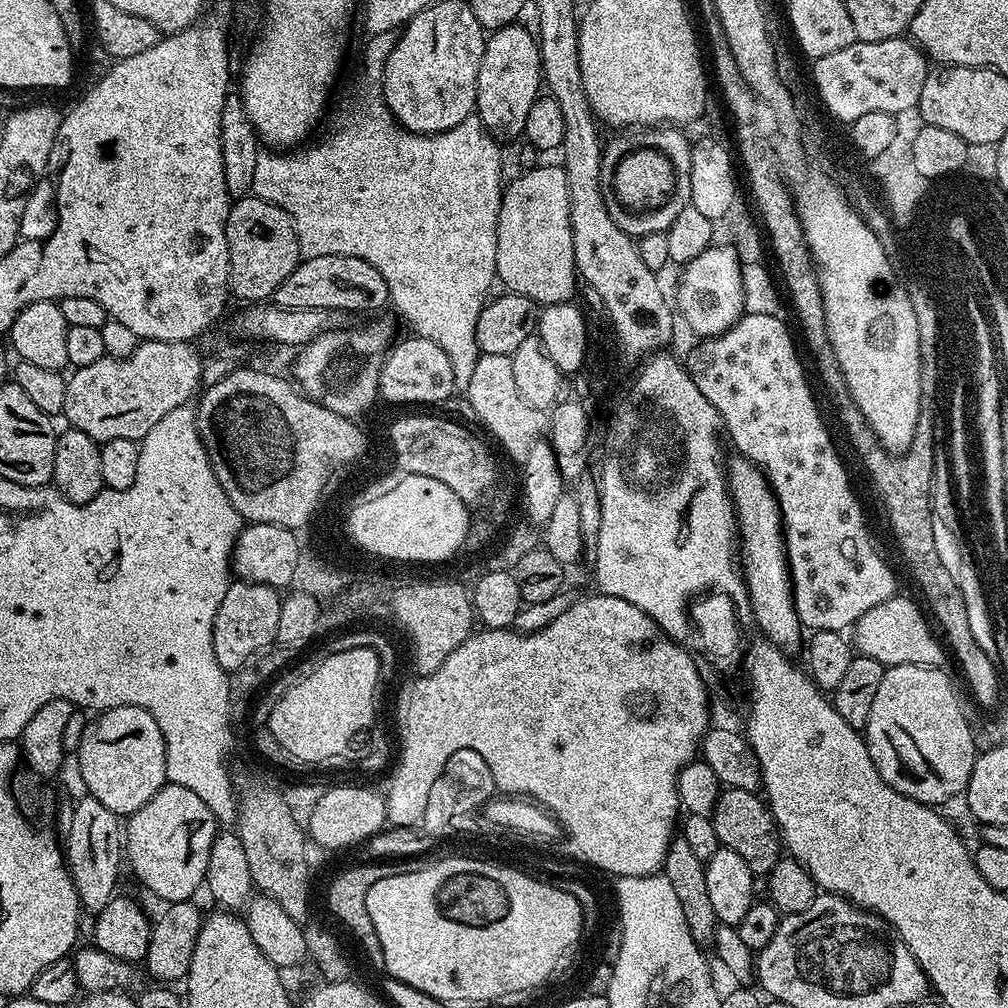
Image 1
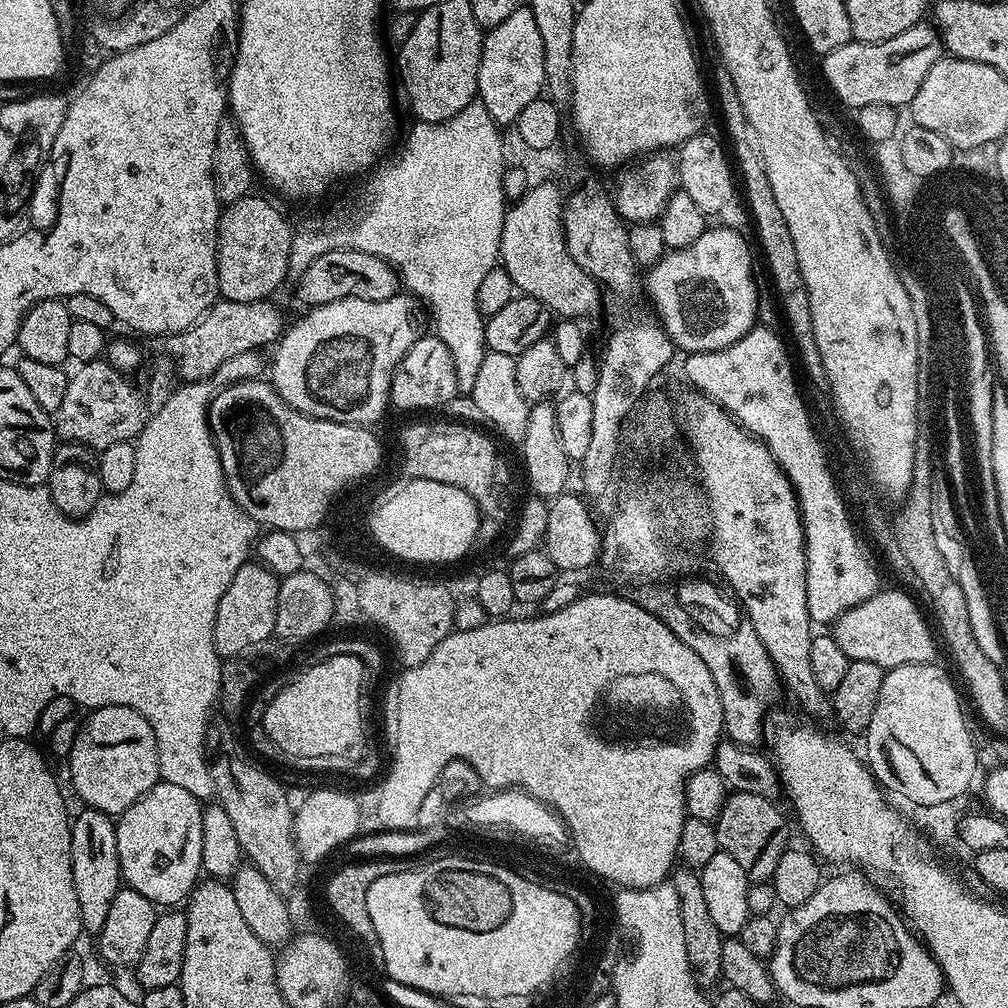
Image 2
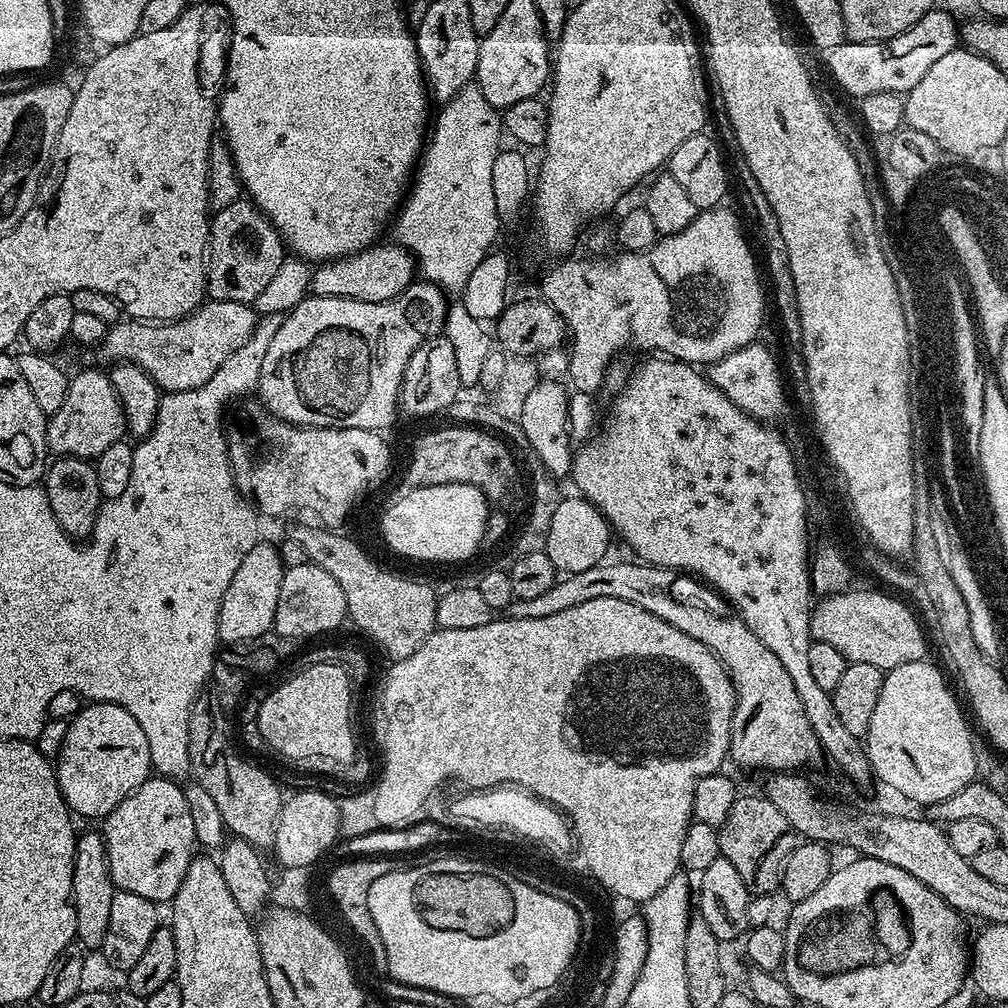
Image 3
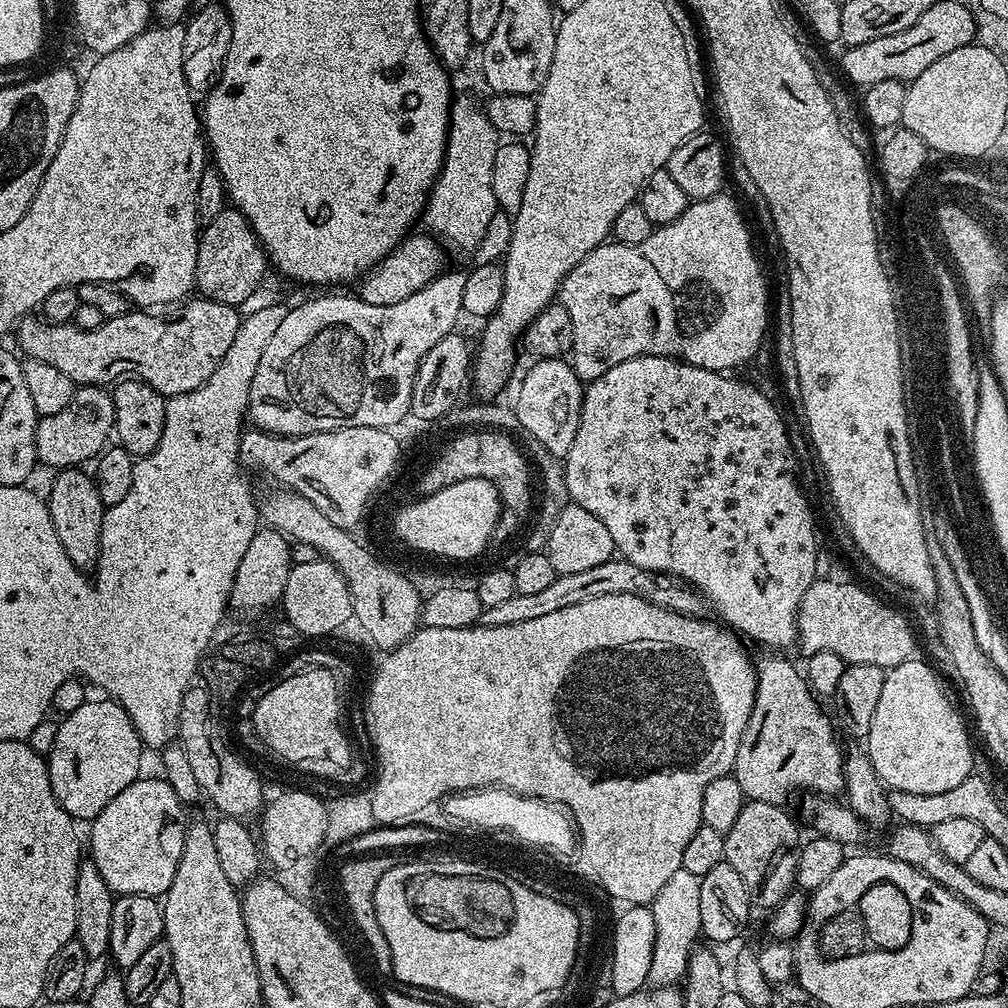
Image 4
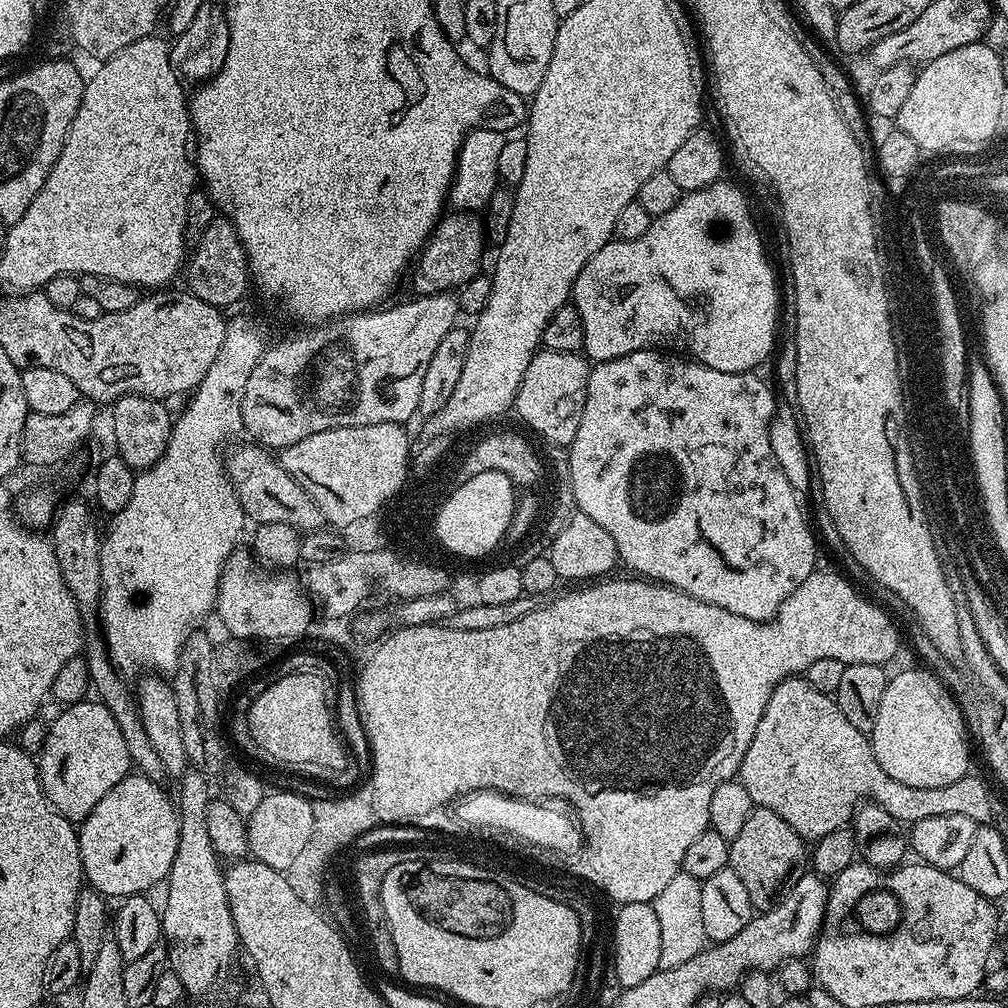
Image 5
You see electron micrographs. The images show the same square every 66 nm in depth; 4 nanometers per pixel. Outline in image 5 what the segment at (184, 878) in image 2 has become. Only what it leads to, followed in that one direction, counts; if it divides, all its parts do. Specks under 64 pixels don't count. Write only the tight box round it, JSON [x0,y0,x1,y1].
[79,774,180,898]

